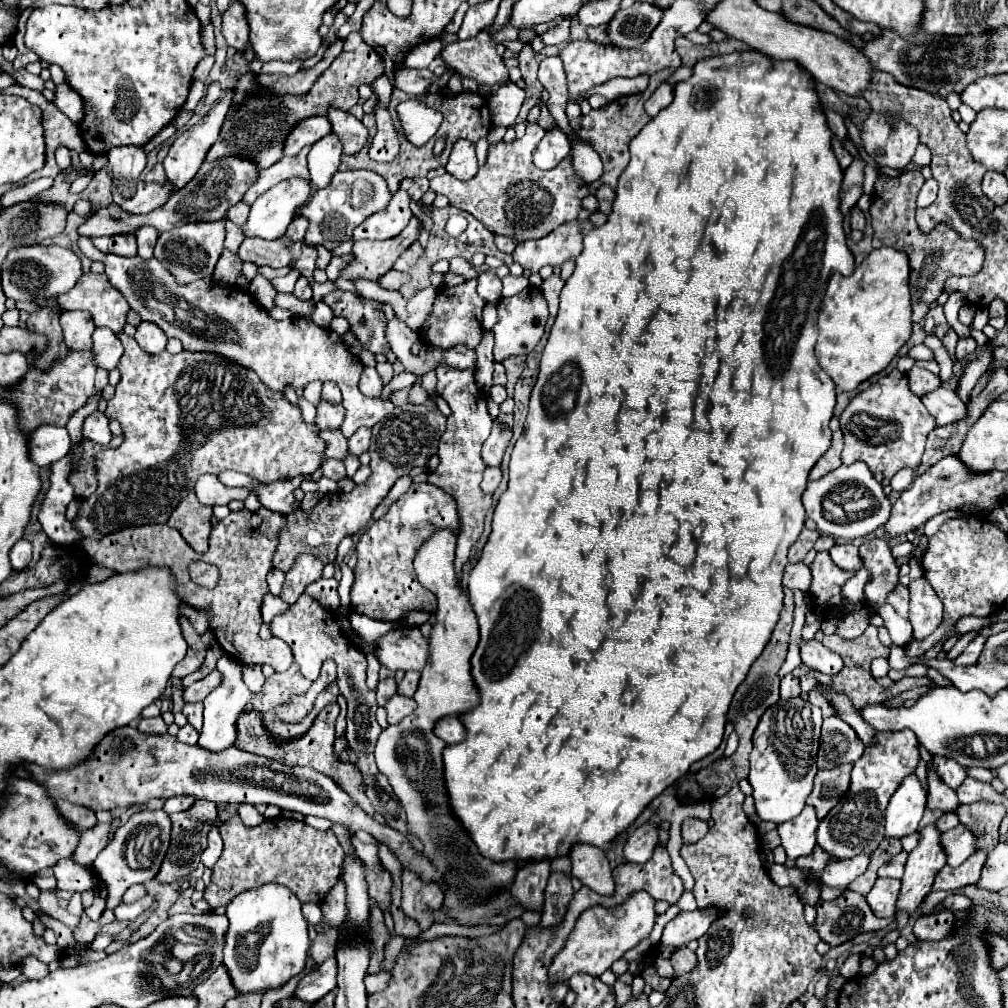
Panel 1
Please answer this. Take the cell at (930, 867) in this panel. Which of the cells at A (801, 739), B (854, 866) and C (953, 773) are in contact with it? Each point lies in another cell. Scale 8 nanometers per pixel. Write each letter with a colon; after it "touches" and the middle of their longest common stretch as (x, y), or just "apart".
A: apart
B: apart
C: apart

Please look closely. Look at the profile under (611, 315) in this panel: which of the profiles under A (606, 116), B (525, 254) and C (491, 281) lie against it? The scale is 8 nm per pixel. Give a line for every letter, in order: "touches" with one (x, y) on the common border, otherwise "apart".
A: touches (629, 151)
B: touches (582, 243)
C: apart

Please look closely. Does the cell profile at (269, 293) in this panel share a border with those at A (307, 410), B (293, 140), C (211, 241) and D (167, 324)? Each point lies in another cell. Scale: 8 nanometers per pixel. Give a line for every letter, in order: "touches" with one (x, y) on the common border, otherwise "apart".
A: apart
B: apart
C: apart
D: touches (256, 301)

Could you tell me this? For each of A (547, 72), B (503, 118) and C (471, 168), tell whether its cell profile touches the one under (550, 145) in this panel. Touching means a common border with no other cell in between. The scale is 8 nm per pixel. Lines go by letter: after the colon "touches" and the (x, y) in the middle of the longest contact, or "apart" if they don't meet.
A: touches (562, 130)
B: apart
C: apart

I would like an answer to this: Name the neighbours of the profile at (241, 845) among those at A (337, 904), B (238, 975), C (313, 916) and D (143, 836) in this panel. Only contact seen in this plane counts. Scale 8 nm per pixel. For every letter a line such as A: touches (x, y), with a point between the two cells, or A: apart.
A: touches (332, 887)
B: touches (268, 883)
C: touches (312, 901)
D: apart

